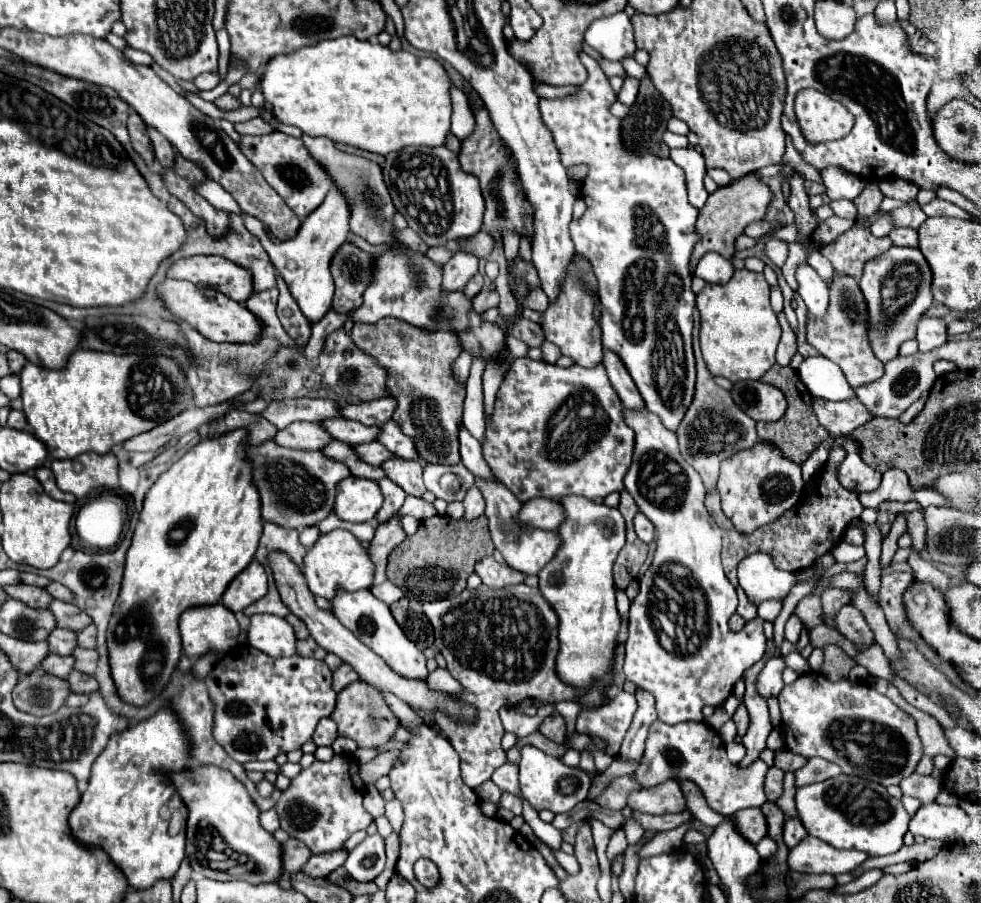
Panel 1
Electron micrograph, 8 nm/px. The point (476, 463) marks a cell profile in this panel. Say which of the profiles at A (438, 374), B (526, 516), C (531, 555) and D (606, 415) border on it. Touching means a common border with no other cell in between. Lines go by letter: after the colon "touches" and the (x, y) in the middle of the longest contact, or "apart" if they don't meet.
A: touches (458, 442)
B: apart
C: touches (483, 476)
D: touches (486, 461)

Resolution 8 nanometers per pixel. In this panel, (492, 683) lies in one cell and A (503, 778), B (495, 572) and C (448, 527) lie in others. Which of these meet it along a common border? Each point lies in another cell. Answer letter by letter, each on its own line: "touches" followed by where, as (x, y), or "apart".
A: touches (497, 767)
B: touches (502, 587)
C: touches (445, 598)

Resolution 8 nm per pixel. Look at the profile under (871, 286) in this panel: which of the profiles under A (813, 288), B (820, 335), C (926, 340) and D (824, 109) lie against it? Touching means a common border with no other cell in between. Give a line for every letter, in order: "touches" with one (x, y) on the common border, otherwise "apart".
A: apart
B: touches (866, 326)
C: touches (917, 322)
D: apart

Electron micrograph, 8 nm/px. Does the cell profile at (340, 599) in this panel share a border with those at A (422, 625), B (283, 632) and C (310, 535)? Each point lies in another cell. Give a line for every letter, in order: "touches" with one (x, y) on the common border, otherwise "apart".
A: touches (403, 631)
B: apart
C: apart

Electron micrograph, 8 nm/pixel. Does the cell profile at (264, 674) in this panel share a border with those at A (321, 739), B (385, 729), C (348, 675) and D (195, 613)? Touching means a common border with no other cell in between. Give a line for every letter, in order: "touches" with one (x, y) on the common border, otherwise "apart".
A: touches (317, 724)
B: touches (334, 705)
C: touches (331, 683)
D: touches (230, 649)

